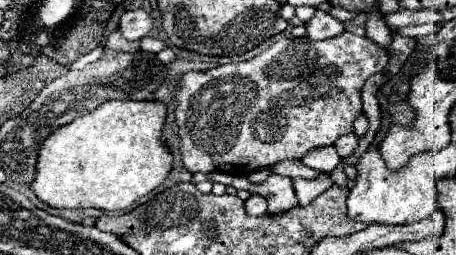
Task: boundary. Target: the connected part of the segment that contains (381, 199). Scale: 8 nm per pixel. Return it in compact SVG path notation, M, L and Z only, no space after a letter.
M370 144L368 150L356 162L356 180L348 194L348 216L352 220L370 224L404 224L416 222L430 216L436 208L436 180L428 174L428 162L432 152L424 150L418 156L410 158L410 162L400 170L390 170L382 160L380 146Z

